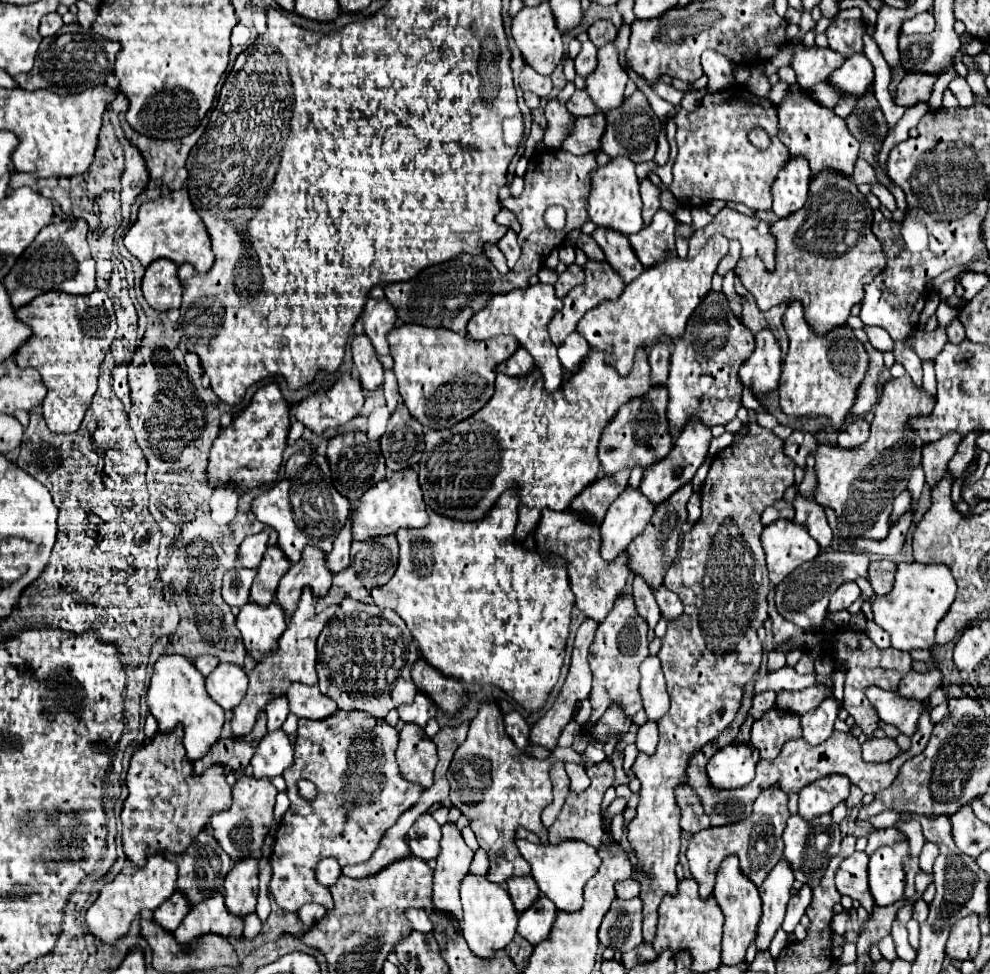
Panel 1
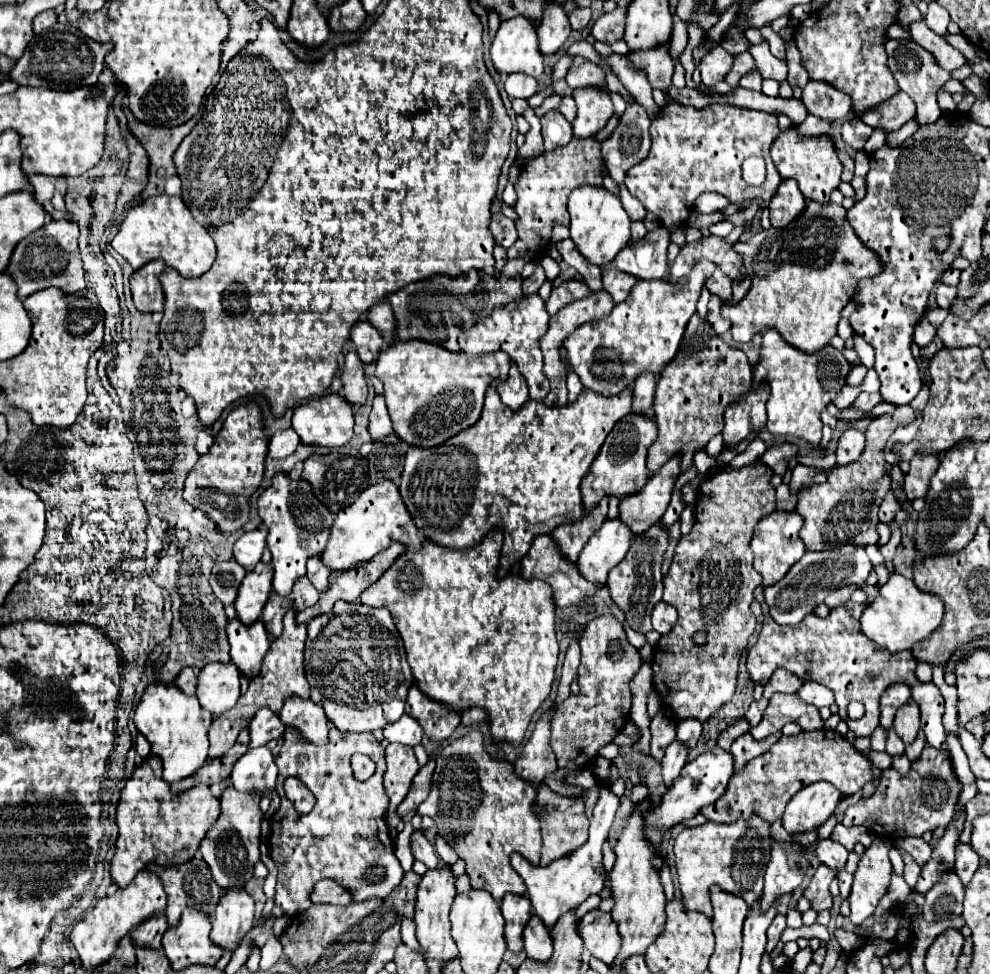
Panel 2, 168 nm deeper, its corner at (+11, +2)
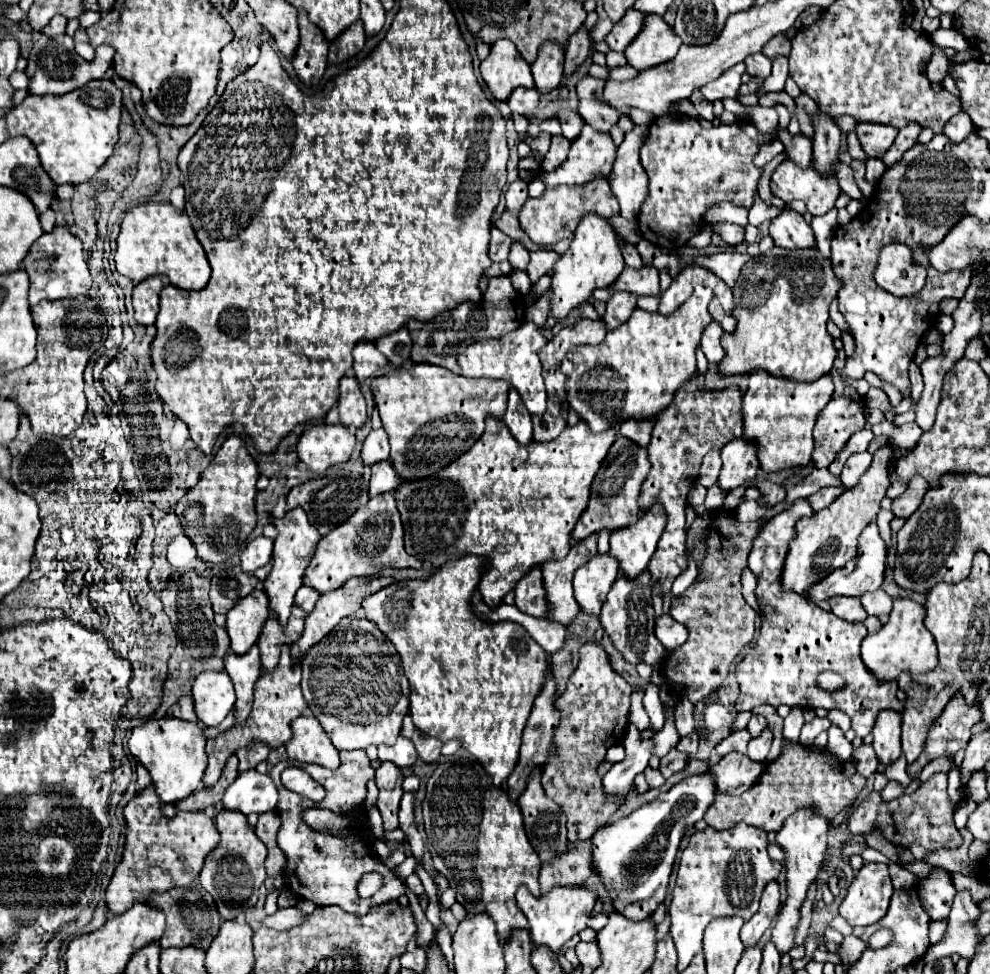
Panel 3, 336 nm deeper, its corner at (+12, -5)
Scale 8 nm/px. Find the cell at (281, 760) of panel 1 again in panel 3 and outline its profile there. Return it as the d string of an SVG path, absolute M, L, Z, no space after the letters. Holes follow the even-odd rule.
M249 770L237 776L237 780L227 788L223 796L223 808L237 810L241 814L263 814L277 806L277 788L269 774Z

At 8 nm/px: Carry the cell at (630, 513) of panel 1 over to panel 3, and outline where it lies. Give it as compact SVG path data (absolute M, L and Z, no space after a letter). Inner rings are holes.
M609 554L593 556L585 566L581 566L575 572L573 580L575 600L585 614L599 618L605 596L611 590L617 576L619 576L617 560L611 558Z

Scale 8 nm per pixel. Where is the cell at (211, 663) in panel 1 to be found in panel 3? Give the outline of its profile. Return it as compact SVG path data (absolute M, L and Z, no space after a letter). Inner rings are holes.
M183 696L179 702L175 702L173 708L171 708L171 714L173 714L175 718L179 718L179 720L199 722L199 718L197 718L195 712L193 712L193 700L191 700L191 696Z

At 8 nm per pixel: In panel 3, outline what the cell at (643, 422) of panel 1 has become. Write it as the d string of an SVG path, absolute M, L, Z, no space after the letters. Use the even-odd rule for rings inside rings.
M619 436L595 476L595 482L591 486L589 506L585 508L577 526L571 532L573 542L581 542L583 538L587 538L591 534L599 534L601 530L615 532L615 530L633 526L639 520L637 498L639 498L641 484L649 474L649 468L651 468L651 464L647 460L647 450L639 448L637 444L633 444L631 440L627 440L623 436Z

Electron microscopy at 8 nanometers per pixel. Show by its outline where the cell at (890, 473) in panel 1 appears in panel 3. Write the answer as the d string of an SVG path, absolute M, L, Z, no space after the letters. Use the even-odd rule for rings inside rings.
M885 446L883 450L877 450L873 456L871 468L863 474L861 484L845 490L829 508L815 512L809 520L801 518L795 524L795 538L789 542L787 558L781 572L781 584L785 590L791 590L795 594L801 594L807 598L807 588L815 586L815 582L821 582L831 570L843 568L849 560L857 556L857 538L863 532L863 528L875 520L879 512L879 504L885 498L885 492L889 488L889 468L887 462L893 456L893 448Z

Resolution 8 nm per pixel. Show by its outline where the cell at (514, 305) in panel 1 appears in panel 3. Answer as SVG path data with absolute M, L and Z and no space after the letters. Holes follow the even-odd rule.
M523 322L517 330L505 334L501 340L485 340L485 342L473 342L465 348L465 354L457 358L457 364L461 366L461 374L467 378L495 378L505 380L509 386L513 386L523 404L527 406L531 416L539 416L545 412L545 384L541 376L541 362L539 362L539 350L547 344L545 336L539 332L539 328L533 322Z

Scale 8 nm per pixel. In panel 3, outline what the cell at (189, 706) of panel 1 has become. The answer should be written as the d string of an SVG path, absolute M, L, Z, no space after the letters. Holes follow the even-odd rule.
M177 718L147 720L143 726L131 732L129 752L151 774L153 786L163 804L181 802L187 796L191 796L195 790L203 788L207 754L205 754L205 736L199 724L177 720Z

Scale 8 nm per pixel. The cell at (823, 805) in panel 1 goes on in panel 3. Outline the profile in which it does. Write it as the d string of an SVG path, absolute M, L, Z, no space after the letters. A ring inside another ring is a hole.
M797 810L793 816L787 818L783 828L777 832L775 842L779 844L779 848L785 854L787 898L779 908L779 918L771 932L771 942L777 946L777 950L781 954L787 954L795 944L795 930L797 930L797 924L801 918L801 906L807 898L809 886L815 882L815 878L823 866L823 858L825 858L825 850L827 850L827 832L829 832L829 822L821 816L817 816L813 810Z

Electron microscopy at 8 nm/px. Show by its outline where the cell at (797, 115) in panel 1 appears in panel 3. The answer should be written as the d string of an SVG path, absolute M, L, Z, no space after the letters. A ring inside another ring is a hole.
M791 160L777 166L771 178L771 192L785 204L803 200L811 216L827 214L841 194L837 178L821 178L813 168L801 170Z

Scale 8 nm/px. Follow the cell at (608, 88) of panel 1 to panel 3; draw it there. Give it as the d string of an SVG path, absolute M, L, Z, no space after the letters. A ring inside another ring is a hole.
M589 124L583 126L579 138L571 142L569 158L551 174L537 174L547 188L559 184L587 184L595 178L609 178L615 160L615 144L609 134L593 130Z

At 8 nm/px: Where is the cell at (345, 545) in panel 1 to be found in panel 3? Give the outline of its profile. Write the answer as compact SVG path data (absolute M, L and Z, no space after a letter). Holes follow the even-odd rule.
M301 586L295 594L295 606L303 608L305 614L313 612L313 606L315 606L317 600L319 600L319 594L313 588L307 588L307 586Z

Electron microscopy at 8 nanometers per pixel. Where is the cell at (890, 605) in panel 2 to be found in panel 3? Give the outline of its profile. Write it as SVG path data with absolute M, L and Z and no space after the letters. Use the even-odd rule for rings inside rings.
M897 598L893 602L893 610L889 614L889 622L877 632L871 634L863 640L861 644L861 658L867 670L875 674L879 682L891 682L897 680L901 672L909 674L927 674L935 670L937 666L937 646L935 638L923 624L923 606L907 600L907 598Z

